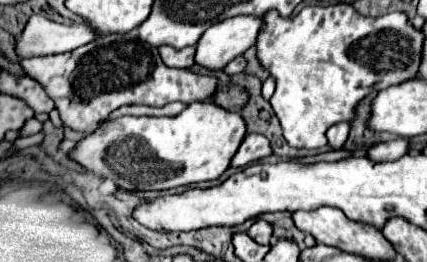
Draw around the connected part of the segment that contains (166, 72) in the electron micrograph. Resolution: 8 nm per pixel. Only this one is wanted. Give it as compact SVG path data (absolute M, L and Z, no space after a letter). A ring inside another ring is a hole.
M137 29L103 35L91 45L83 45L69 53L23 59L21 67L45 87L63 123L85 135L99 129L109 115L123 105L163 107L171 101L193 103L205 97L209 99L217 87L217 77L213 75L199 75L191 69L171 69L163 65L157 47L141 41Z

